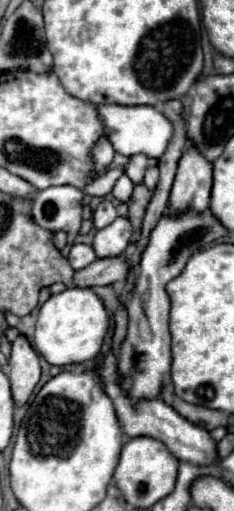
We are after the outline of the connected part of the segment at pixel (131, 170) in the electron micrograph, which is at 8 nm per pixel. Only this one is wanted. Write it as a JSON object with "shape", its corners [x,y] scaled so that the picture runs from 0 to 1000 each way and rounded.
{"shape":[[[615,303],[556,307],[556,319],[538,327],[538,342],[564,350],[564,358],[607,358],[607,342],[641,319],[667,323],[667,311],[624,311]]]}

